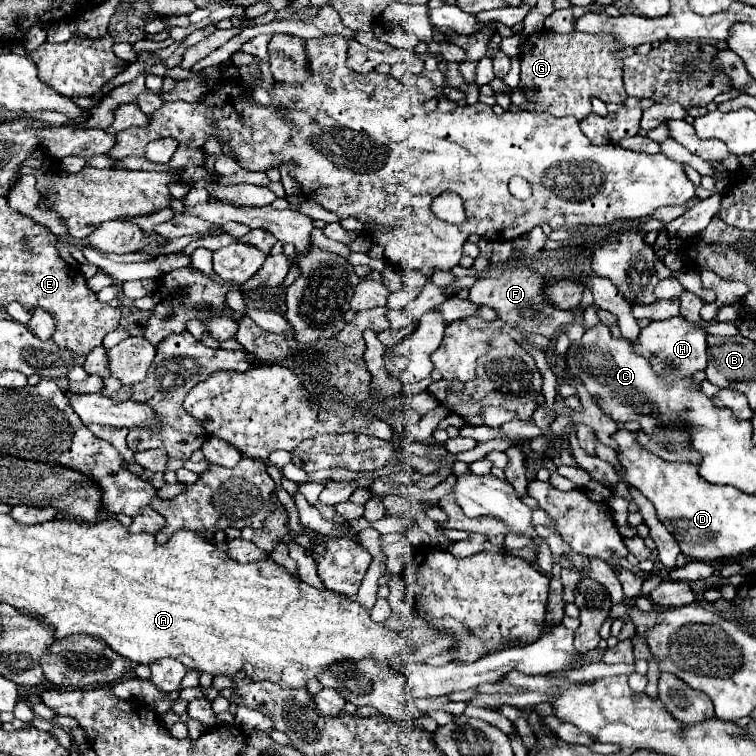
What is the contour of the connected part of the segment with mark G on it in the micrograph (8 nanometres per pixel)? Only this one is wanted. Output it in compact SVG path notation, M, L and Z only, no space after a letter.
M541 30L531 34L521 48L521 80L511 92L511 102L519 106L519 110L527 112L551 112L553 116L575 116L583 120L591 112L591 98L597 96L603 102L623 102L627 92L623 88L623 62L615 60L611 54L617 50L615 40L611 36L599 34L557 34L549 30Z

